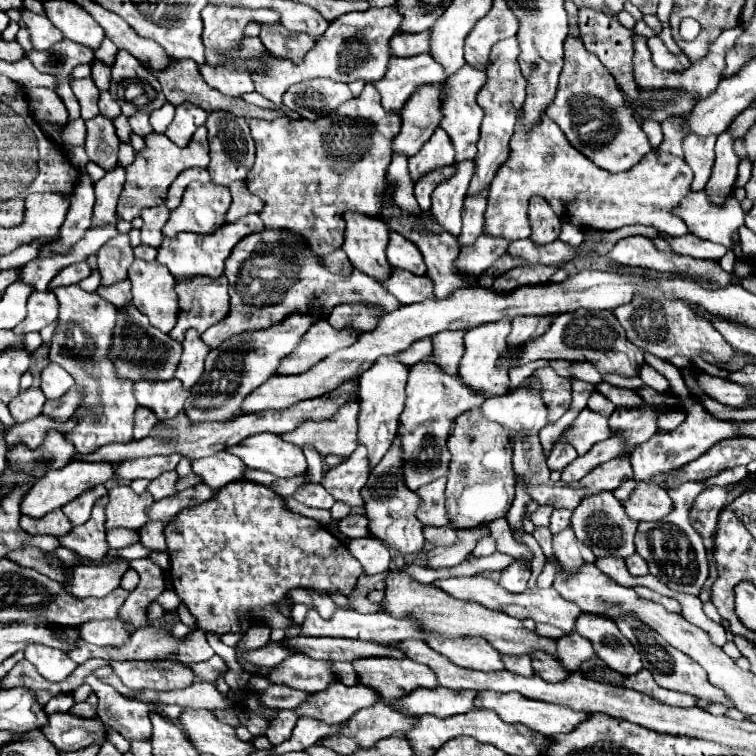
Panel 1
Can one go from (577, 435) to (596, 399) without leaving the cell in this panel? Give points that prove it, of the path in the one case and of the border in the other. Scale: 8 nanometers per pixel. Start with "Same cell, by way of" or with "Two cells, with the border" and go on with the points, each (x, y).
Two cells, with the border (587, 407), (591, 409), (591, 411), (602, 413), (609, 417)

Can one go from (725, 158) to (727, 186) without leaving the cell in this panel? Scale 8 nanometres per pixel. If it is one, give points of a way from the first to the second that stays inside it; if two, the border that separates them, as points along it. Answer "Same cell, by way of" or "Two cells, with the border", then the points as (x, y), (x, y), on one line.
Same cell, by way of (724, 172)

